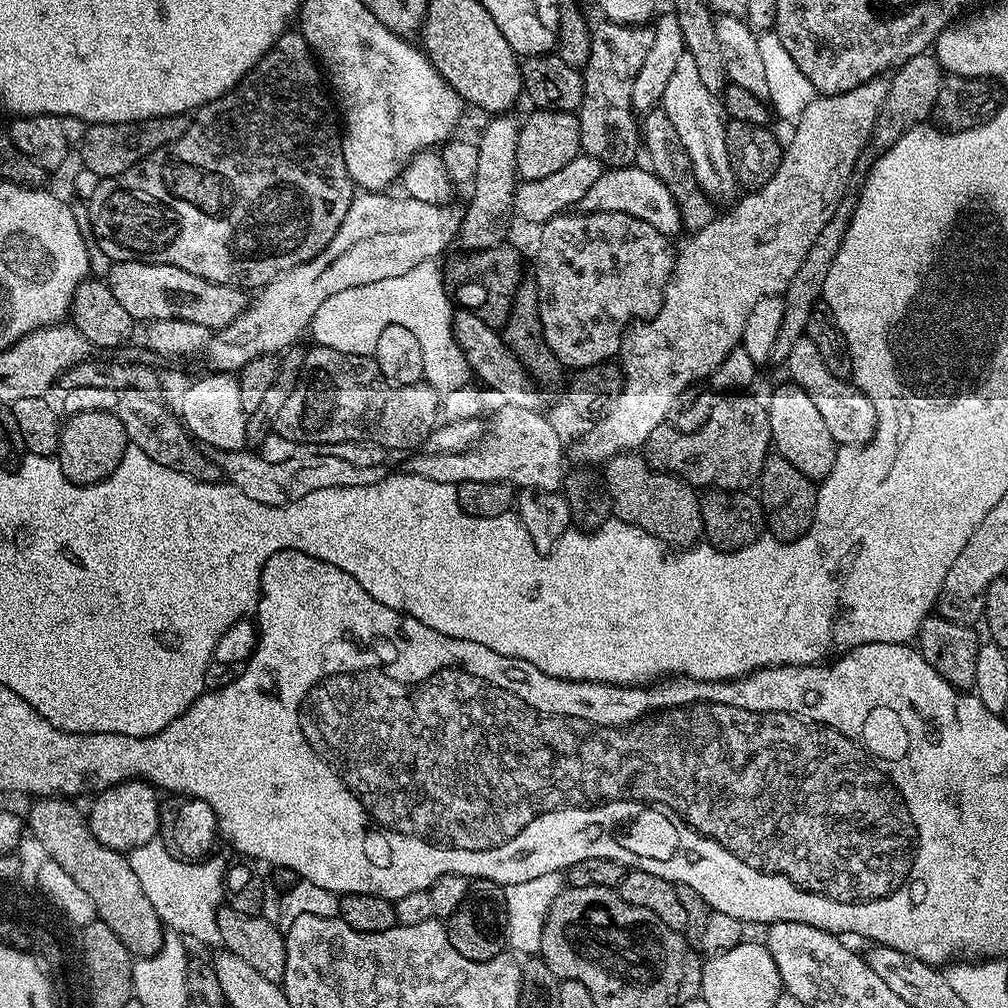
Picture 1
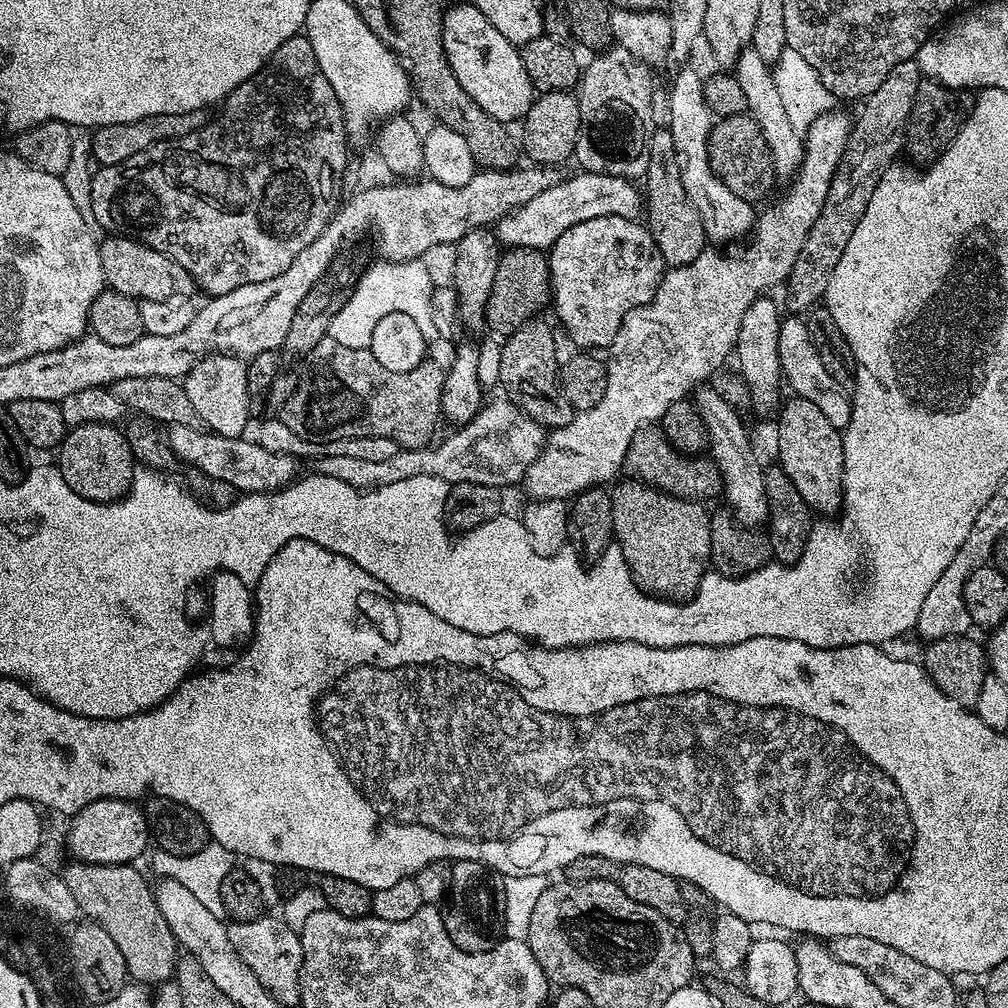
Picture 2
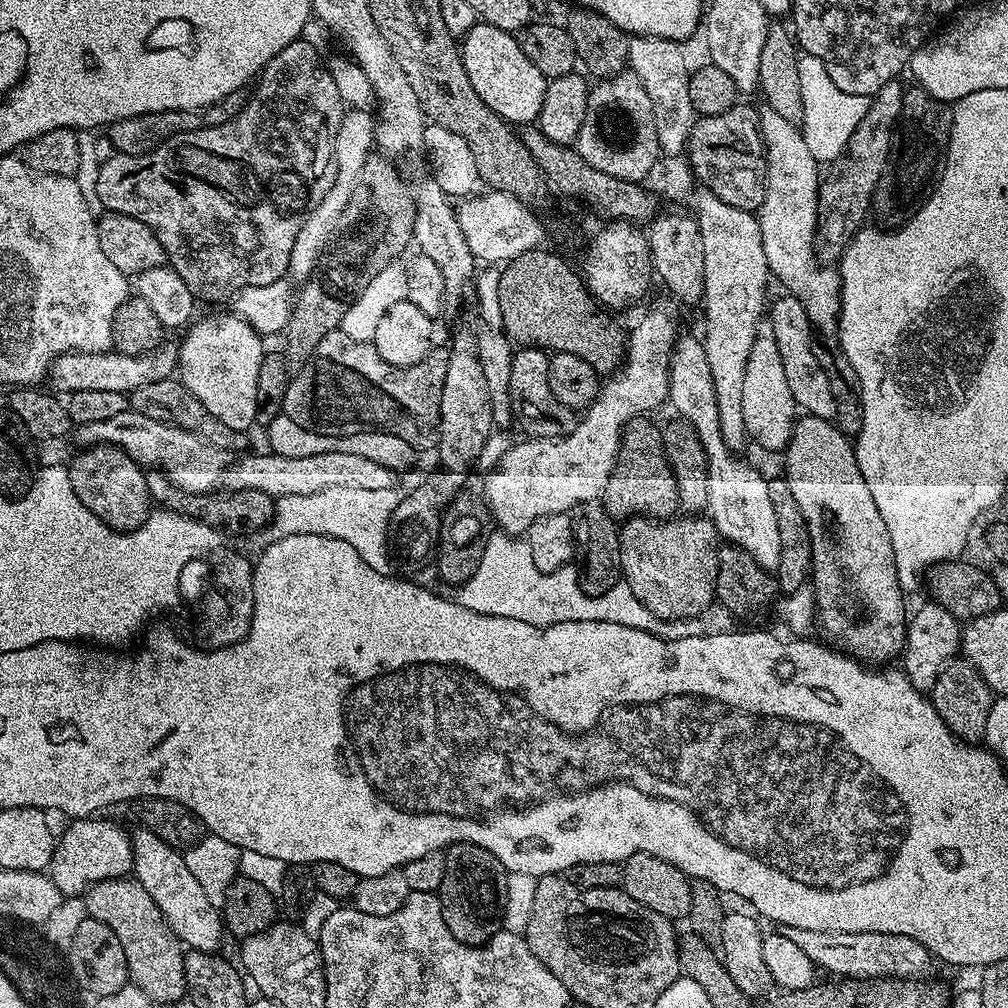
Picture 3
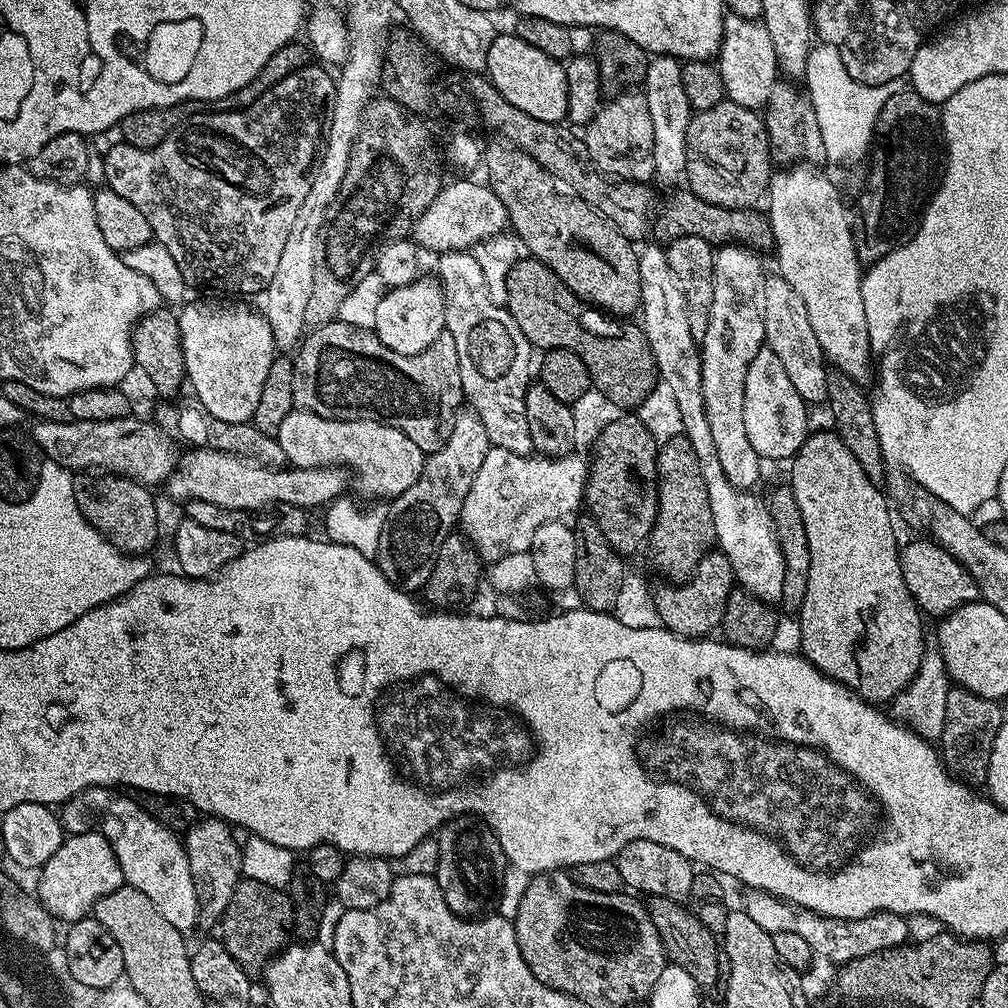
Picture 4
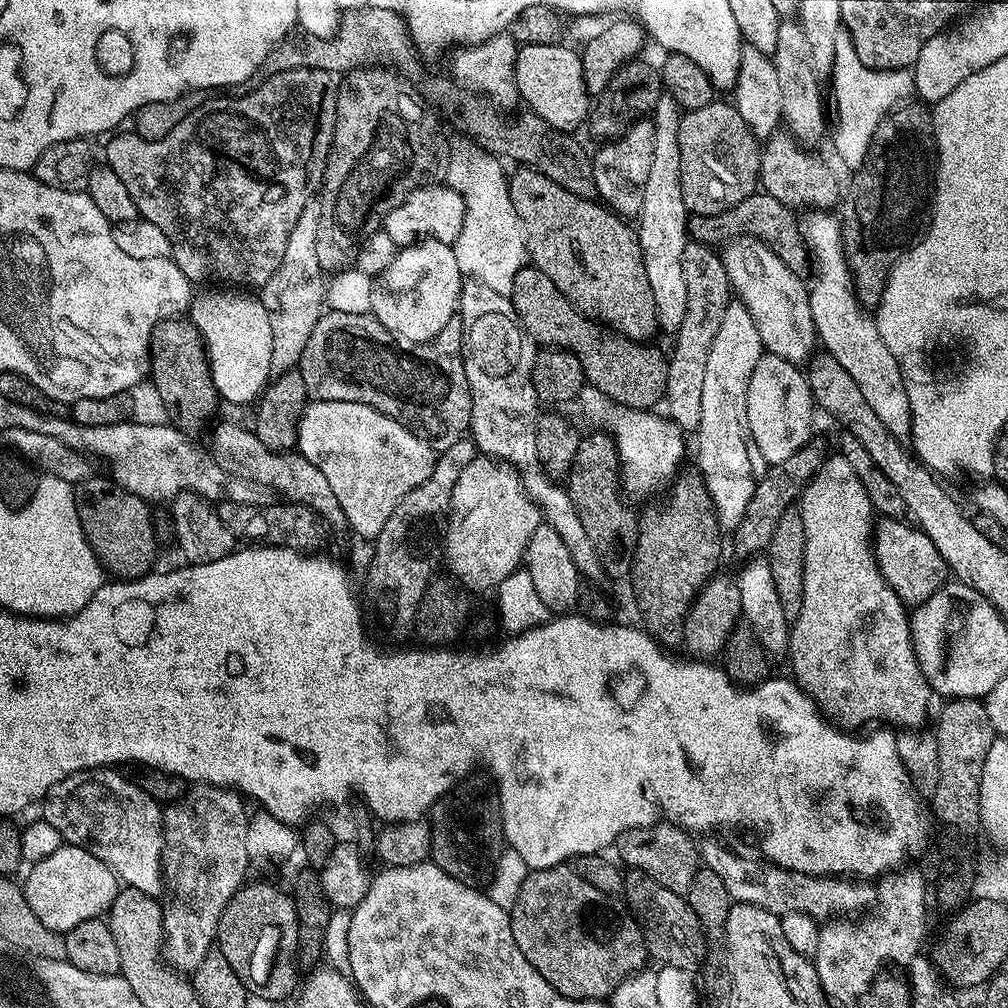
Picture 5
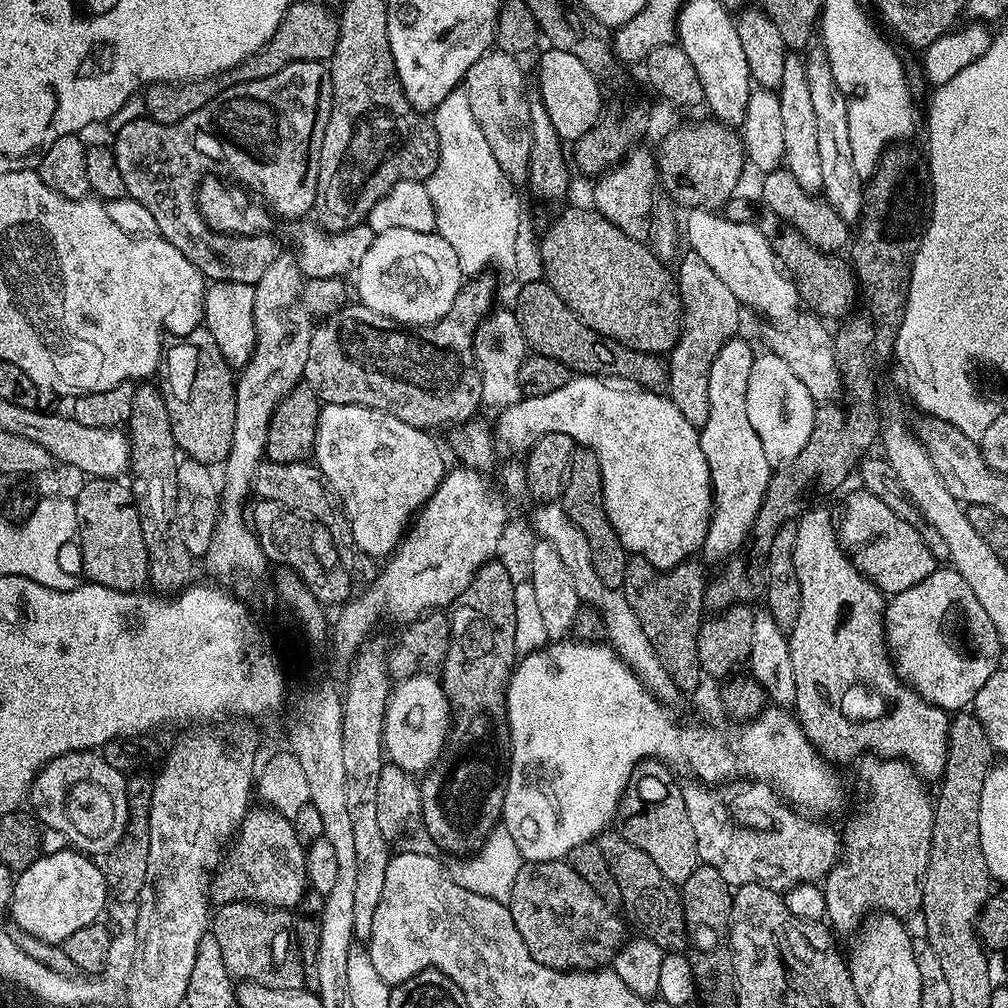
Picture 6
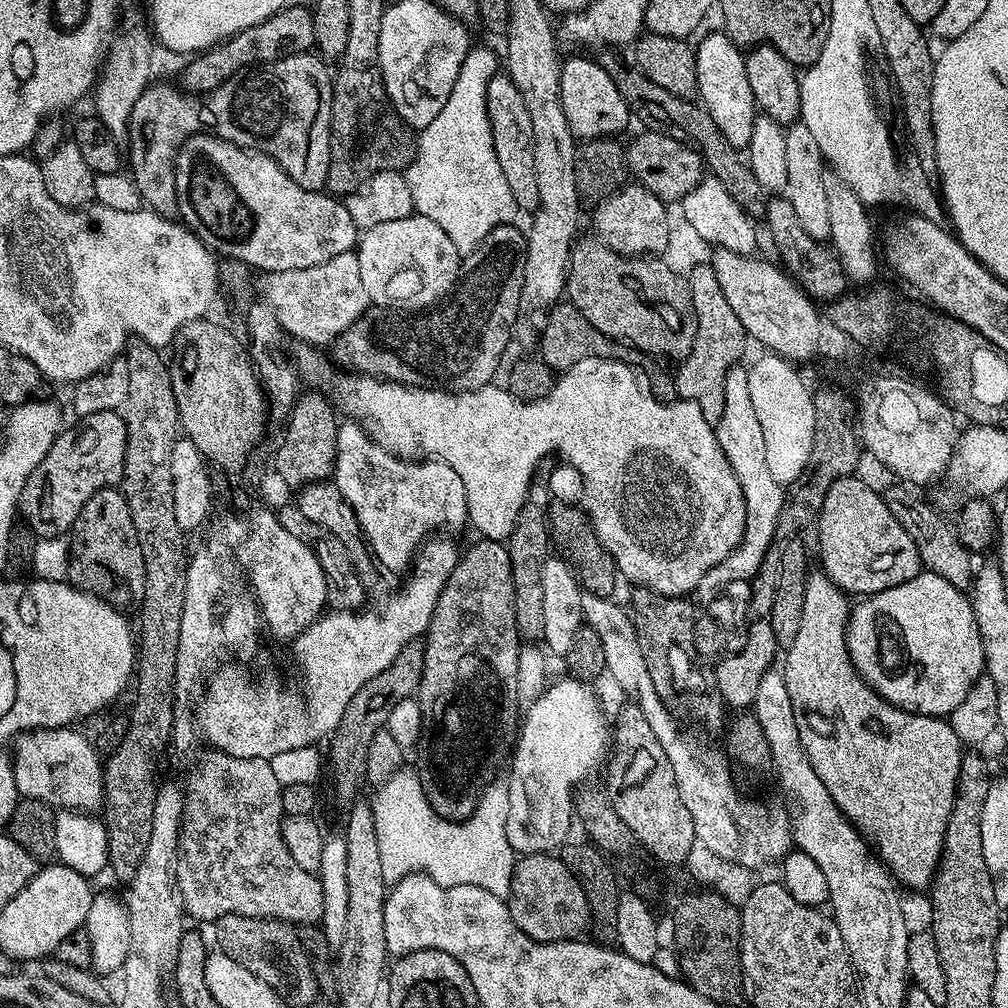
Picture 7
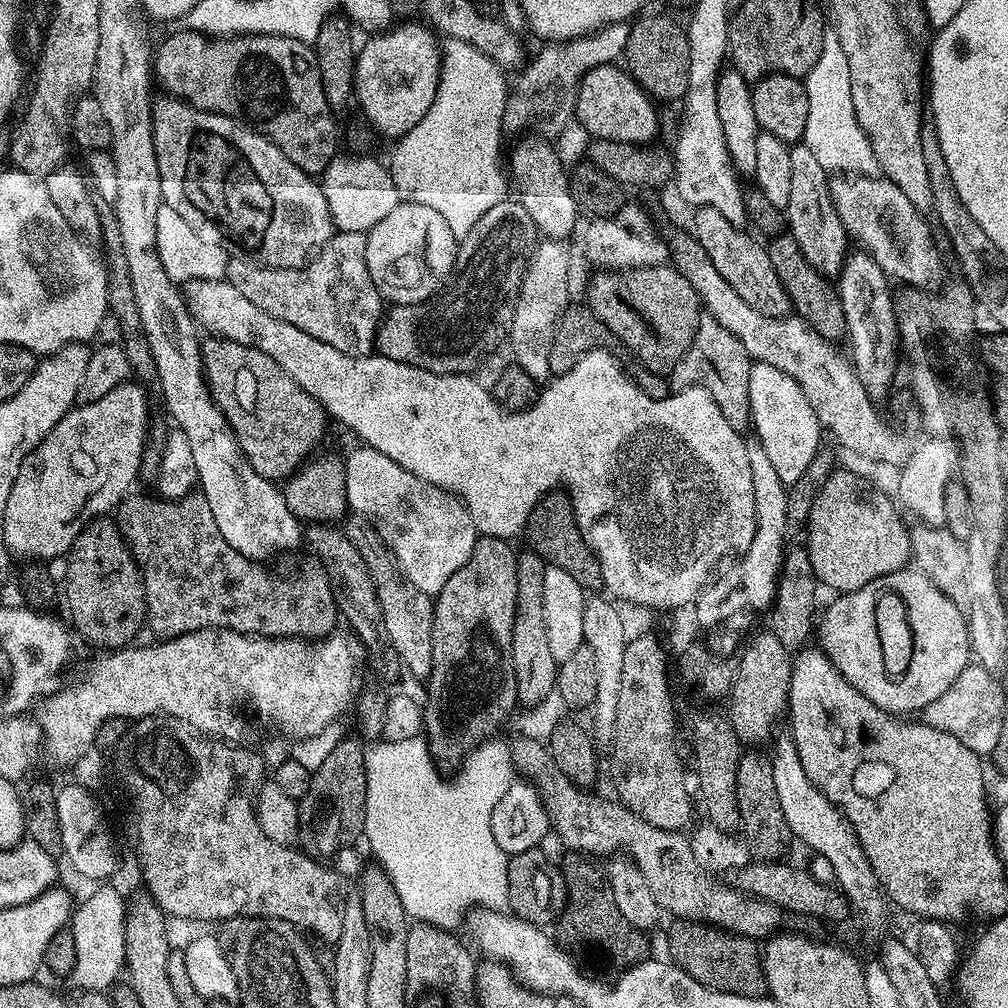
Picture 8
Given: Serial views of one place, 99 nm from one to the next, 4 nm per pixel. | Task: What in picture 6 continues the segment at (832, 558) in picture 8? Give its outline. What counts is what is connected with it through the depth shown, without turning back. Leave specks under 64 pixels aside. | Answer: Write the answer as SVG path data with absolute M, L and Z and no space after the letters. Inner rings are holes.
M863 490L852 492L845 498L844 513L838 516L838 535L854 567L885 594L895 594L910 590L910 586L918 586L918 582L930 578L930 574L938 567L936 555L930 550L930 546L926 546L926 542L922 542L922 534L918 534L918 530L914 530L910 522L898 518L898 514L894 514L894 510L886 506L886 502Z

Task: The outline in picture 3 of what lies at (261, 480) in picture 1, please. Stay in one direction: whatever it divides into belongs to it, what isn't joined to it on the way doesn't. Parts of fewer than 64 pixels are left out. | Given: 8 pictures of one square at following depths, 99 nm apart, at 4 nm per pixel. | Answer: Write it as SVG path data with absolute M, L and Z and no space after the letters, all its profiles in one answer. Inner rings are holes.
M131 410L103 422L77 424L74 428L75 436L77 445L80 446L113 444L145 469L165 472L176 488L187 492L211 493L215 489L212 487L223 481L224 471L234 460L233 453L206 442L189 428L179 428L177 424L146 418L146 414L138 414Z

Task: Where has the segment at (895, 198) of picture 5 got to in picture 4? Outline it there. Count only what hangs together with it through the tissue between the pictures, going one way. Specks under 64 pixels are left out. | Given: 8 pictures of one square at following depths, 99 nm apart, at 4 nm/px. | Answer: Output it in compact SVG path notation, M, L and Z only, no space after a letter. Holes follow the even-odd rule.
M907 90L894 94L878 114L874 143L870 148L872 165L860 192L860 209L854 212L856 253L861 265L878 263L920 229L924 211L943 177L946 163L940 113L937 105Z

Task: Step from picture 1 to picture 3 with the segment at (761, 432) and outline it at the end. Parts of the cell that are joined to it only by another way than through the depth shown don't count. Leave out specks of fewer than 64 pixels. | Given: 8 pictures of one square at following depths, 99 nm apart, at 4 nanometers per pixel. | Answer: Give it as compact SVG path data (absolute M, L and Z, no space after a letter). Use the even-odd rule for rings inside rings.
M641 414L629 420L620 436L620 451L616 453L616 469L604 487L602 503L617 521L627 520L630 514L650 514L651 516L669 516L681 511L678 498L678 482L674 482L674 474L668 465L666 450L662 442L662 428L658 423L651 424L647 415Z

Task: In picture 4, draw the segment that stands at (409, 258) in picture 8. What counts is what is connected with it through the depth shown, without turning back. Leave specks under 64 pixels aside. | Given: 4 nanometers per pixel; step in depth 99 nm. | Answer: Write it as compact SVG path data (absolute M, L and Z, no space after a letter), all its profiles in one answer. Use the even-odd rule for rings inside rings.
M418 278L412 284L388 288L374 314L376 337L390 350L403 356L417 356L445 332L444 291L435 279Z

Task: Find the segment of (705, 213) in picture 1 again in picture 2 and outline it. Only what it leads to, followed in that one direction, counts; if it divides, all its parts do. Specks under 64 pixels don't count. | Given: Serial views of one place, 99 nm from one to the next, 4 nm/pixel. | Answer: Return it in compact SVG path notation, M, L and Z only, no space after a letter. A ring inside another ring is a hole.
M657 127L650 138L650 166L642 177L642 192L646 197L646 216L648 212L646 227L651 232L665 265L677 268L694 262L694 258L698 258L698 254L706 247L706 237L702 220L698 218L698 210L694 210L690 198L686 198L678 154L674 150L674 138L668 133L667 127Z

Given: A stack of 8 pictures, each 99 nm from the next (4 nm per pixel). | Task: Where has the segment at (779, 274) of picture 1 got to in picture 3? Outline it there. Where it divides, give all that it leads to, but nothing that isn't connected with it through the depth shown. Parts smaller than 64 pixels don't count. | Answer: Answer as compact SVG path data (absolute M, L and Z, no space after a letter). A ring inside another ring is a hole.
M648 312L636 325L632 332L626 336L626 351L624 363L619 369L603 381L596 401L583 413L582 419L569 436L555 436L546 438L523 438L513 443L502 454L495 468L487 473L484 480L482 499L488 506L492 519L498 525L499 531L508 533L509 536L519 537L527 533L528 527L538 518L550 514L571 513L574 506L582 502L600 500L604 495L604 487L612 472L616 469L616 453L620 451L620 436L624 432L629 420L635 416L651 413L651 408L662 405L668 398L668 367L672 357L672 349L676 347L678 331L672 316L668 312Z

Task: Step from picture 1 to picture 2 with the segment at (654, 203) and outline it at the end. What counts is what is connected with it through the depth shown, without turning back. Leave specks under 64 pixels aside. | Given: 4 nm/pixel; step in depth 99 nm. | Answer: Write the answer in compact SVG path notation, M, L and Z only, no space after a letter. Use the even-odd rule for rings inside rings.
M580 170L577 173L577 176L563 179L550 190L538 194L538 198L532 198L524 207L495 221L497 241L508 248L547 250L562 238L562 234L566 234L566 230L570 230L570 226L578 226L578 222L590 222L590 218L603 216L634 220L641 215L642 192L633 181L597 172Z

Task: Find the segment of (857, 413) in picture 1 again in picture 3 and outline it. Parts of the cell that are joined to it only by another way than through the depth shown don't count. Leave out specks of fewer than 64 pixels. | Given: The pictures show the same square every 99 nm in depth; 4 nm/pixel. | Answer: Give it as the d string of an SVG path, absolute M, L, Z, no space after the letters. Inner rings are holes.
M787 294L781 295L781 300L771 301L770 321L774 328L775 341L782 356L783 369L786 370L787 385L801 413L817 416L823 420L835 421L834 394L830 391L830 378L826 378L826 370L818 363L814 354L814 329L802 302Z

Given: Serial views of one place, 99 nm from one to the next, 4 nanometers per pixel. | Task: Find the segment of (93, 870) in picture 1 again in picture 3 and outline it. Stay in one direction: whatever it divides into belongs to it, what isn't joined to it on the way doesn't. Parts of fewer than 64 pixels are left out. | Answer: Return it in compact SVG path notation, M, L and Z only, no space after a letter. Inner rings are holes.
M119 876L113 880L103 880L94 886L90 886L82 897L87 915L91 919L102 922L114 930L118 942L122 942L122 951L126 954L126 966L128 967L128 978L131 983L140 987L147 994L149 1001L160 1004L176 1004L185 999L188 987L186 986L186 970L184 969L185 945L174 934L174 930L166 922L162 910L146 894L146 886L139 884L135 878Z

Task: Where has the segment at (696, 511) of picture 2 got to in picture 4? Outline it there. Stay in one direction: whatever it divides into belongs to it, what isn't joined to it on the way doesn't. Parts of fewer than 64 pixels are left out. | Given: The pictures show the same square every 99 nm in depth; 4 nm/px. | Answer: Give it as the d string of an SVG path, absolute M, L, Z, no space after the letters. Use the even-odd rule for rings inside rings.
M709 550L698 562L696 571L684 581L684 584L676 591L659 592L659 605L654 609L655 615L660 615L659 623L669 632L687 640L711 637L720 627L722 614L726 610L726 598L730 598L734 590L730 562L724 557L723 552Z

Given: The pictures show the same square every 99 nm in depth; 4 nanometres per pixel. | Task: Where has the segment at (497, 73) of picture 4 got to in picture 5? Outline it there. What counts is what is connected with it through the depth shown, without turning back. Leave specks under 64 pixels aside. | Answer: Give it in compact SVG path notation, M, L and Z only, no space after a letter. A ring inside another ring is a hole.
M567 43L547 44L546 46L530 46L521 44L516 49L516 85L520 100L525 104L527 111L533 112L538 118L542 118L551 128L557 132L575 133L576 127L583 125L590 115L590 97L586 90L586 82L582 78L582 62L579 51L574 47L567 48Z

